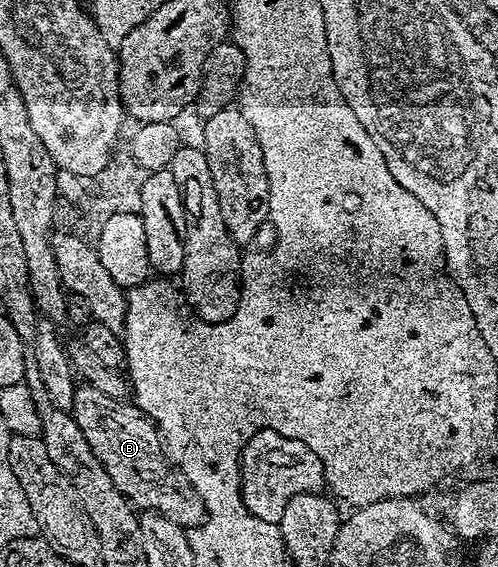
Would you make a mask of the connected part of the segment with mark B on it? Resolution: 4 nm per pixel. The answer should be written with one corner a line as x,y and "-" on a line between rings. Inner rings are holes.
79,385
75,388
73,414
81,433
85,433
85,441
89,441
89,449
93,449
97,461
101,461
101,465
105,465
105,473
109,473
109,477
113,477
113,485
117,485
117,489
130,501
132,507
143,513
169,517
169,521
173,521
184,529
194,529
202,524
205,512
201,497
197,497
194,487
171,462
158,427
144,416
134,402
123,397
109,396
106,390
101,388

